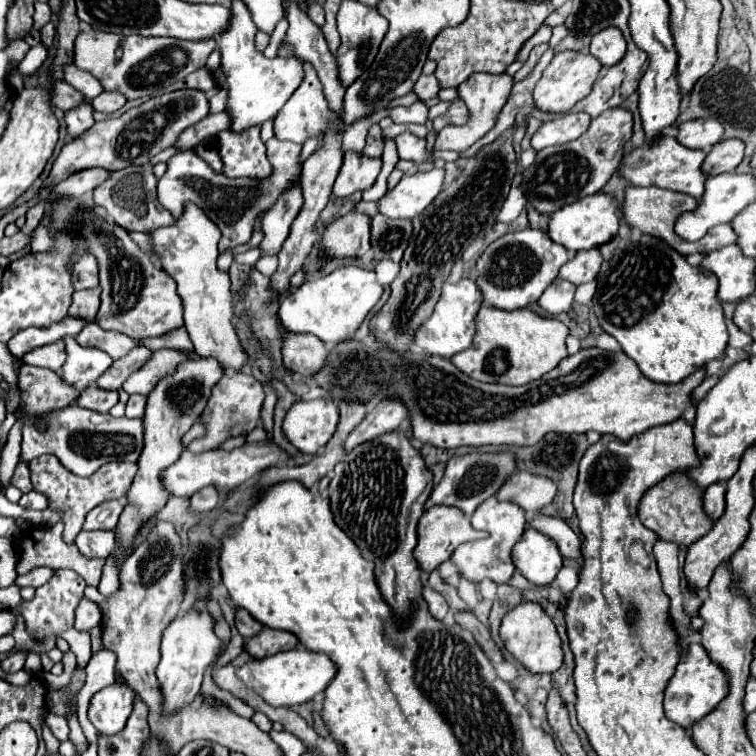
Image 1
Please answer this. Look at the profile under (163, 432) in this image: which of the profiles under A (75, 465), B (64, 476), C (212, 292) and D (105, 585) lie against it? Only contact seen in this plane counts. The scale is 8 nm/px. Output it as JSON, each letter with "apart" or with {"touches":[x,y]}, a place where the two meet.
{"A":{"touches":[142,439]},"B":{"touches":[132,481]},"C":{"touches":[215,358]},"D":{"touches":[115,561]}}

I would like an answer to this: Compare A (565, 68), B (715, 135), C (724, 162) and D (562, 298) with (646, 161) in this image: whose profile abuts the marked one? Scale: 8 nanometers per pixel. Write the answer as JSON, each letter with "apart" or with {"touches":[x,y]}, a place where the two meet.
{"A":"apart","B":{"touches":[689,147]},"C":{"touches":[702,164]},"D":"apart"}

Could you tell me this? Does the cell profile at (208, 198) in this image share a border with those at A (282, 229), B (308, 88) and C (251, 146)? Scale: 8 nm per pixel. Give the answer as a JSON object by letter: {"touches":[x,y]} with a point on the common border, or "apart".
{"A":{"touches":[278,198]},"B":{"touches":[286,140]},"C":{"touches":[254,177]}}

